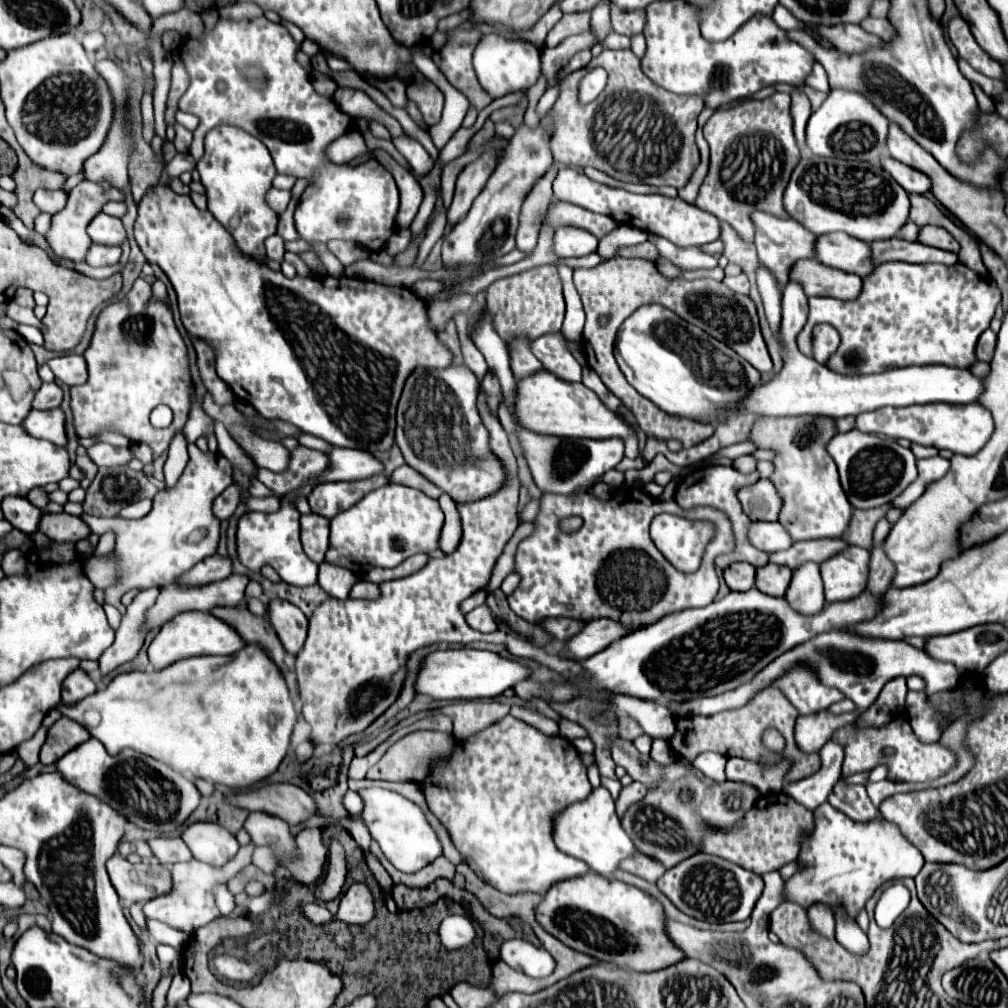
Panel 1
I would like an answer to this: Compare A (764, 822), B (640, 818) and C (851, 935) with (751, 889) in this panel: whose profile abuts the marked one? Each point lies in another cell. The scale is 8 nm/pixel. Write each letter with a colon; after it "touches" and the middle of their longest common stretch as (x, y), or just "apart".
A: touches (732, 862)
B: touches (683, 859)
C: apart

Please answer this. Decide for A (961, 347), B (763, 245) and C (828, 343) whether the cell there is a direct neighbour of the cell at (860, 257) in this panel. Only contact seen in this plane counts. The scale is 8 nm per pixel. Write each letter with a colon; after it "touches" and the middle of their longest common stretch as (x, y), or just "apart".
A: touches (871, 273)
B: touches (815, 248)
C: apart

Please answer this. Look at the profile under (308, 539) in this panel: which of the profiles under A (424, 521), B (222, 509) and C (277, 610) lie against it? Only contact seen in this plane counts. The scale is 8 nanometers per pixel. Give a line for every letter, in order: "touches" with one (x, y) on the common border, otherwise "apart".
A: touches (329, 540)
B: apart
C: apart

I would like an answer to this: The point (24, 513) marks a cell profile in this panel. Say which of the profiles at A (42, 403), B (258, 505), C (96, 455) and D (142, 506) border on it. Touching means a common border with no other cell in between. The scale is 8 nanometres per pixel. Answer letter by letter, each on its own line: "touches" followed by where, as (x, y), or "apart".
A: apart
B: apart
C: apart
D: apart

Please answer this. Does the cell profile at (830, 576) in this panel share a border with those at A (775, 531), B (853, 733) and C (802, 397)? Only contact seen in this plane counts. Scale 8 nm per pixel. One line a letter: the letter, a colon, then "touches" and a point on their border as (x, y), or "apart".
A: apart
B: apart
C: apart

